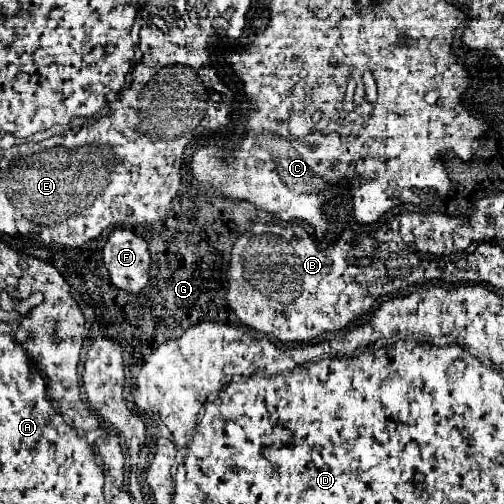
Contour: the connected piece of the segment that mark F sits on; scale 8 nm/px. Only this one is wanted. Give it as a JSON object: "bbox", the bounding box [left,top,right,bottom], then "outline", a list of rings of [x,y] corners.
{"bbox":[104,229,150,293],"outline":[[[114,229],[104,247],[104,263],[112,283],[129,293],[142,292],[150,279],[148,245],[130,229]]]}

